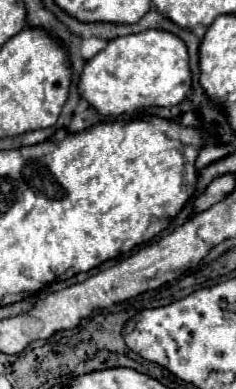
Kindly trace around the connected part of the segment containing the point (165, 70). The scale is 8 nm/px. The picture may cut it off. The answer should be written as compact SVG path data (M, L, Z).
M149 30L121 36L91 58L79 76L79 96L103 116L133 114L145 108L175 106L185 100L191 88L191 70L185 44L171 32Z

